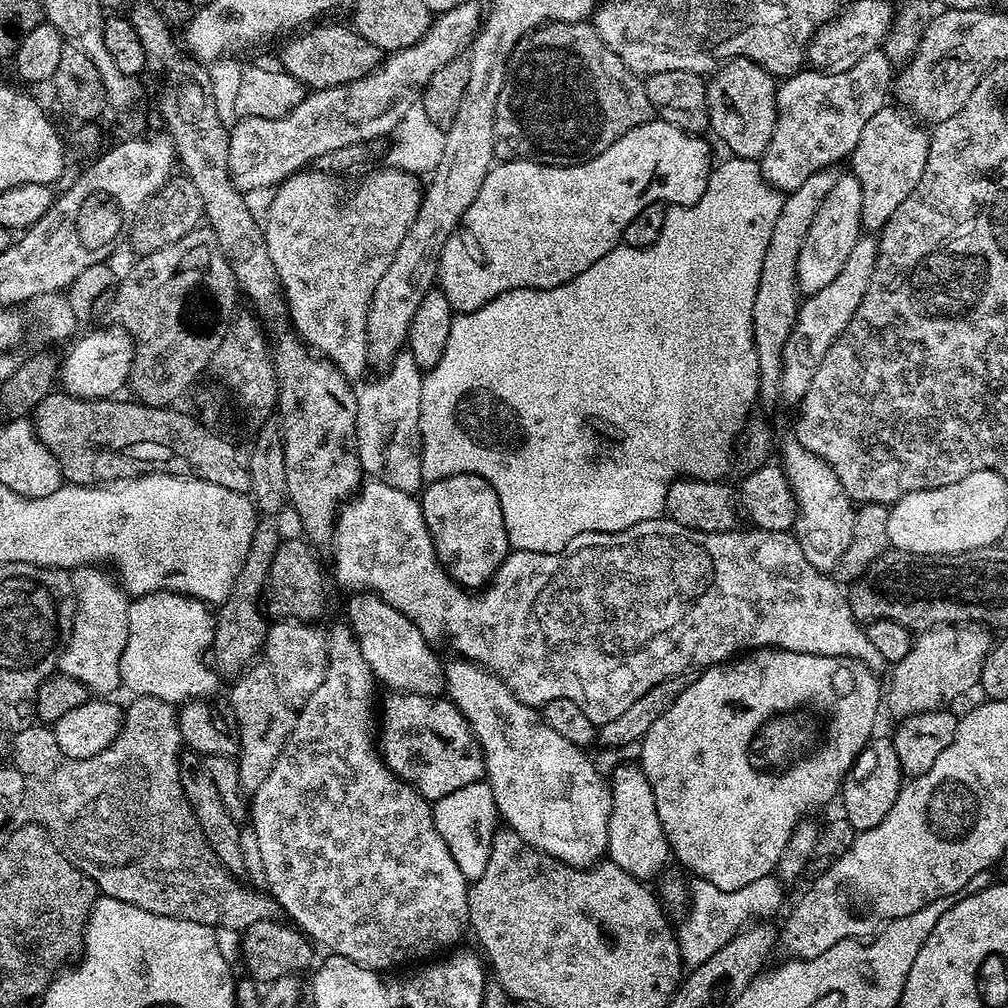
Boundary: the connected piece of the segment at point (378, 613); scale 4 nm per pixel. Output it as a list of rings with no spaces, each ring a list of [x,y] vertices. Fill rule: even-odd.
[[[362,590],[354,593],[346,606],[346,623],[352,631],[362,658],[366,658],[366,666],[375,674],[377,681],[384,684],[392,692],[409,692],[419,696],[440,696],[445,691],[444,686],[444,664],[442,660],[432,653],[433,645],[424,637],[422,630],[410,622],[404,614],[394,610],[394,606],[387,604],[382,597],[374,592]]]

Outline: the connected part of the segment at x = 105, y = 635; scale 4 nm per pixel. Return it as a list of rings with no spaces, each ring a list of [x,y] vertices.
[[[103,567],[74,568],[70,575],[76,595],[76,613],[72,636],[60,655],[59,671],[83,684],[89,693],[112,694],[122,684],[120,663],[128,637],[130,597],[114,579],[113,573]]]

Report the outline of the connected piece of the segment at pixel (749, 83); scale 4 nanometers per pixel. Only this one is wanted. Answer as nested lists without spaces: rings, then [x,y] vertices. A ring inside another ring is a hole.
[[[739,56],[737,60],[730,60],[720,65],[715,72],[711,73],[708,85],[708,126],[711,135],[716,135],[726,147],[729,148],[733,157],[741,160],[756,160],[763,156],[768,148],[771,135],[774,134],[776,120],[776,93],[777,81],[772,73],[767,72],[762,66],[758,66],[753,60]]]

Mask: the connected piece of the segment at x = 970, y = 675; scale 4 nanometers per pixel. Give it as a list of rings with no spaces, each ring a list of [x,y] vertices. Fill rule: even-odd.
[[[954,624],[921,631],[895,661],[892,681],[886,684],[887,711],[889,708],[896,718],[912,716],[916,712],[934,712],[945,707],[944,700],[952,700],[971,688],[975,689],[994,643],[993,637],[984,632],[987,631],[980,626]]]

